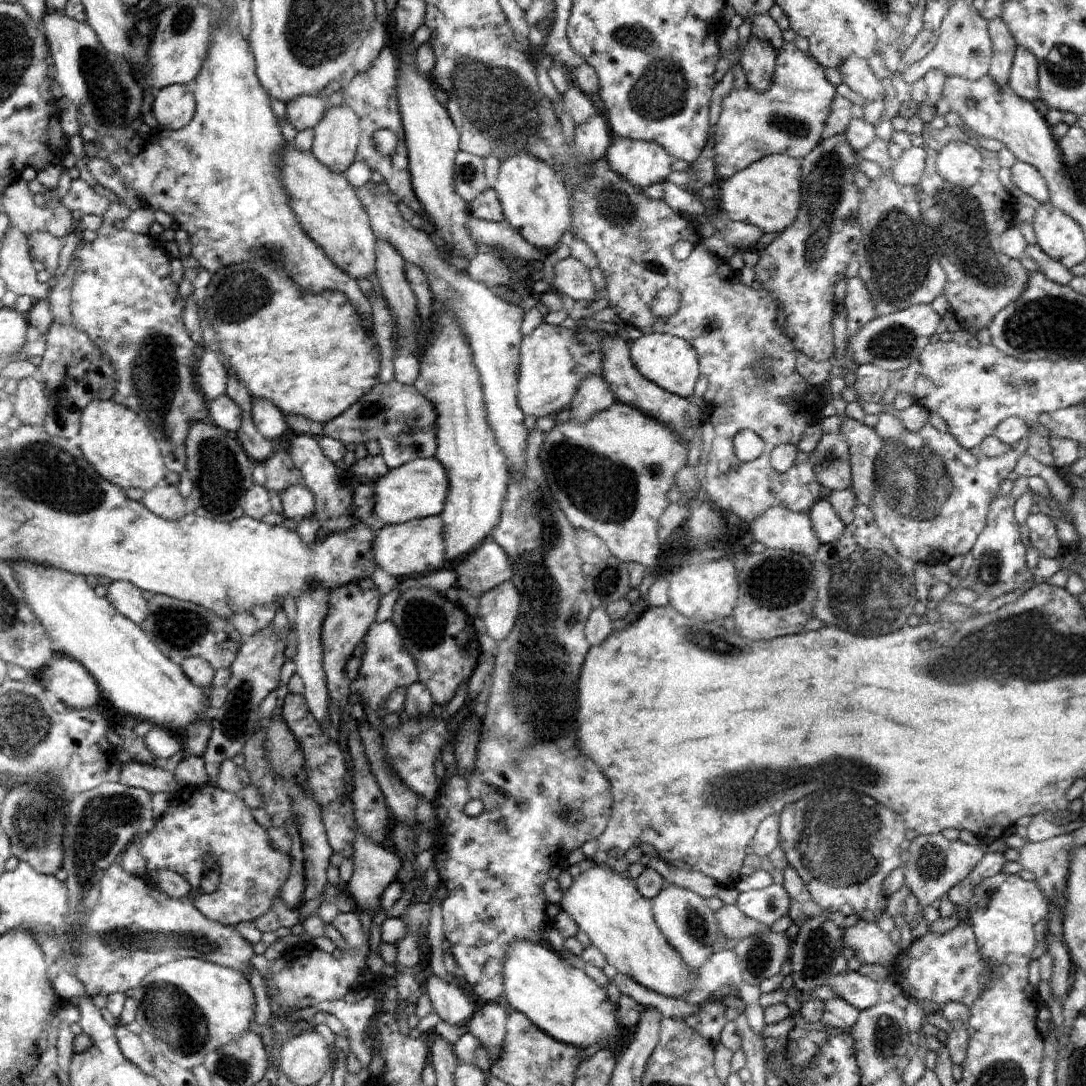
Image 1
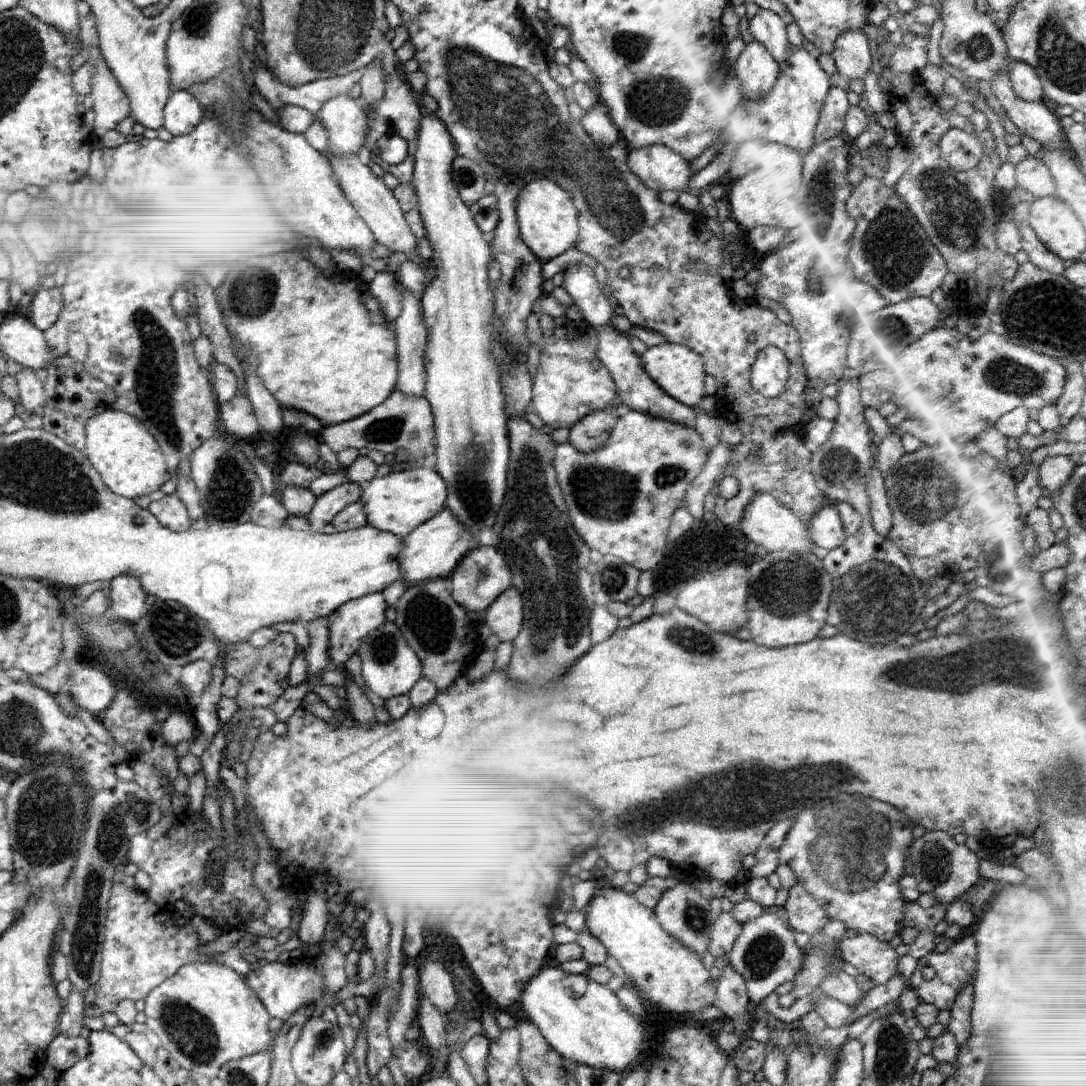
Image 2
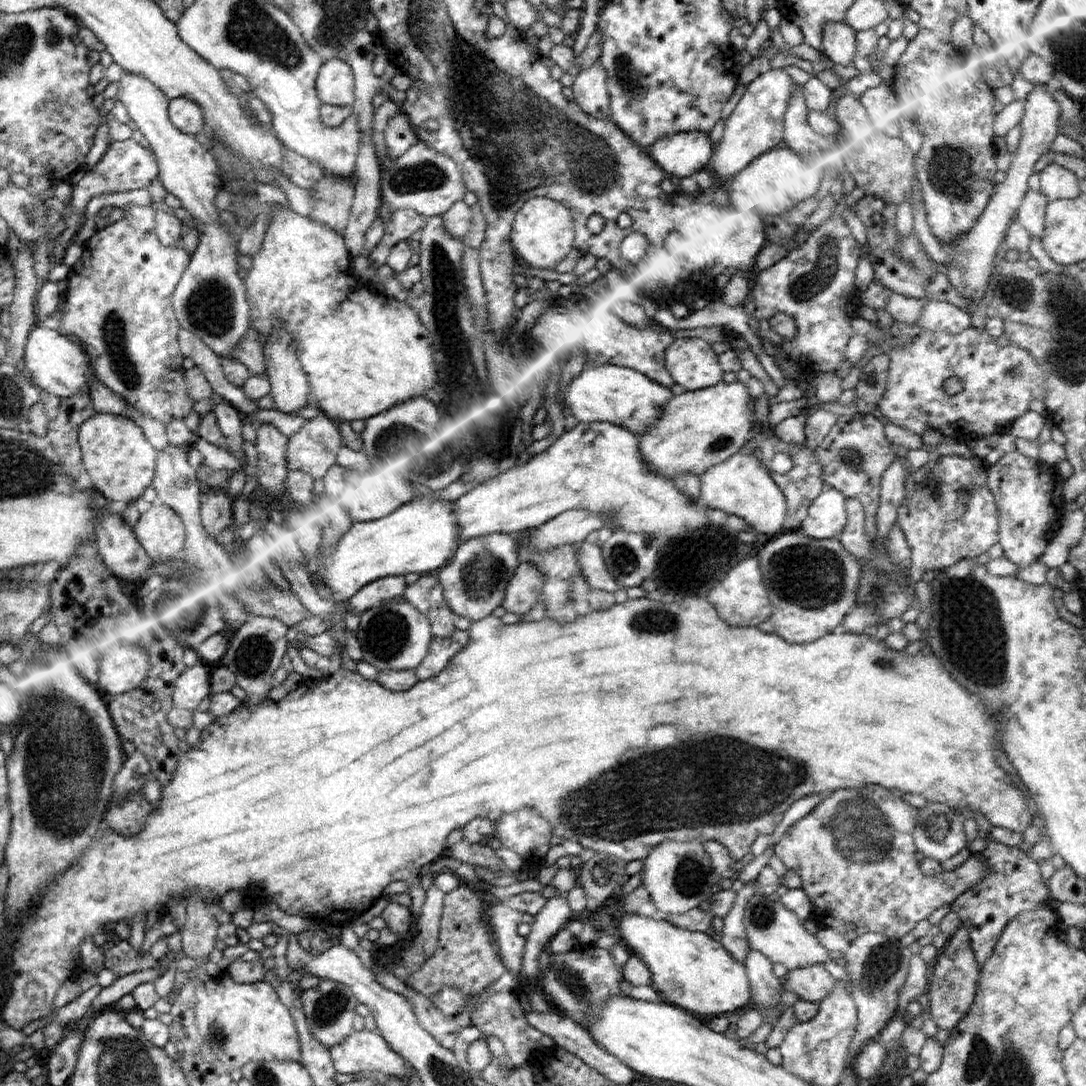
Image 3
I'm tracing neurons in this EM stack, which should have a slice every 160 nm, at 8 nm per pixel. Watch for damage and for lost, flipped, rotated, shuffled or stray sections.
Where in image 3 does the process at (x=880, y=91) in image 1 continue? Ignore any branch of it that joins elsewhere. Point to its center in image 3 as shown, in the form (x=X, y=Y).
(x=839, y=40)

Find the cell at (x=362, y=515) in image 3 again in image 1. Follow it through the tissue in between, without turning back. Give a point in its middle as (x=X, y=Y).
(x=420, y=489)

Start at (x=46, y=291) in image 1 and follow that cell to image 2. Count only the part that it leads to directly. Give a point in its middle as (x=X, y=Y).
(x=24, y=267)

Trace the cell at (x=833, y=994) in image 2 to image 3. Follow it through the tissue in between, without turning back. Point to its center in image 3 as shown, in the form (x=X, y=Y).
(x=772, y=929)

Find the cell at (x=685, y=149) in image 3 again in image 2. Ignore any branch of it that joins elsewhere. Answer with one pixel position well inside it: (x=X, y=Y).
(x=660, y=169)

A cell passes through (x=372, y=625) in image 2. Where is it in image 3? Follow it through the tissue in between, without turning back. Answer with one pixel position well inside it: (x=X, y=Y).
(x=389, y=588)

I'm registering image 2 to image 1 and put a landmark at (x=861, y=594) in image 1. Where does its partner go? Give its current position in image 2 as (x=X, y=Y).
(x=865, y=601)

